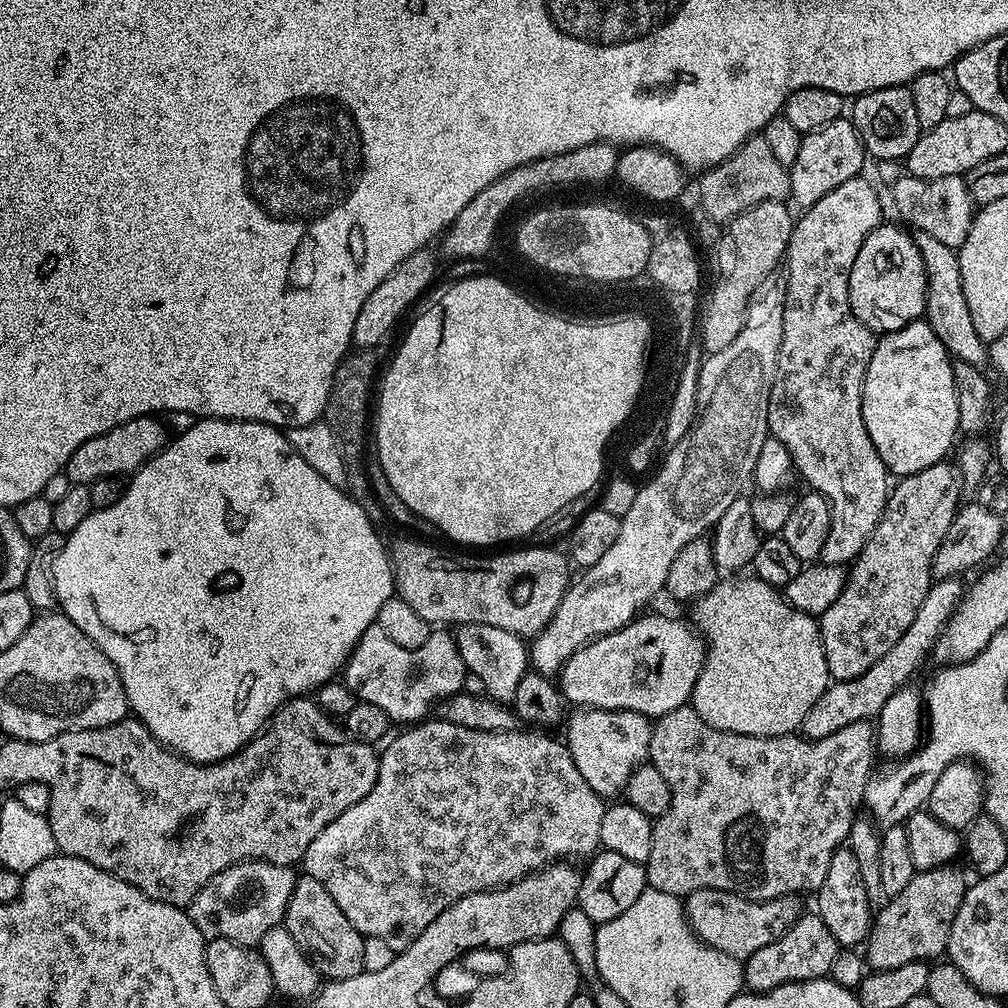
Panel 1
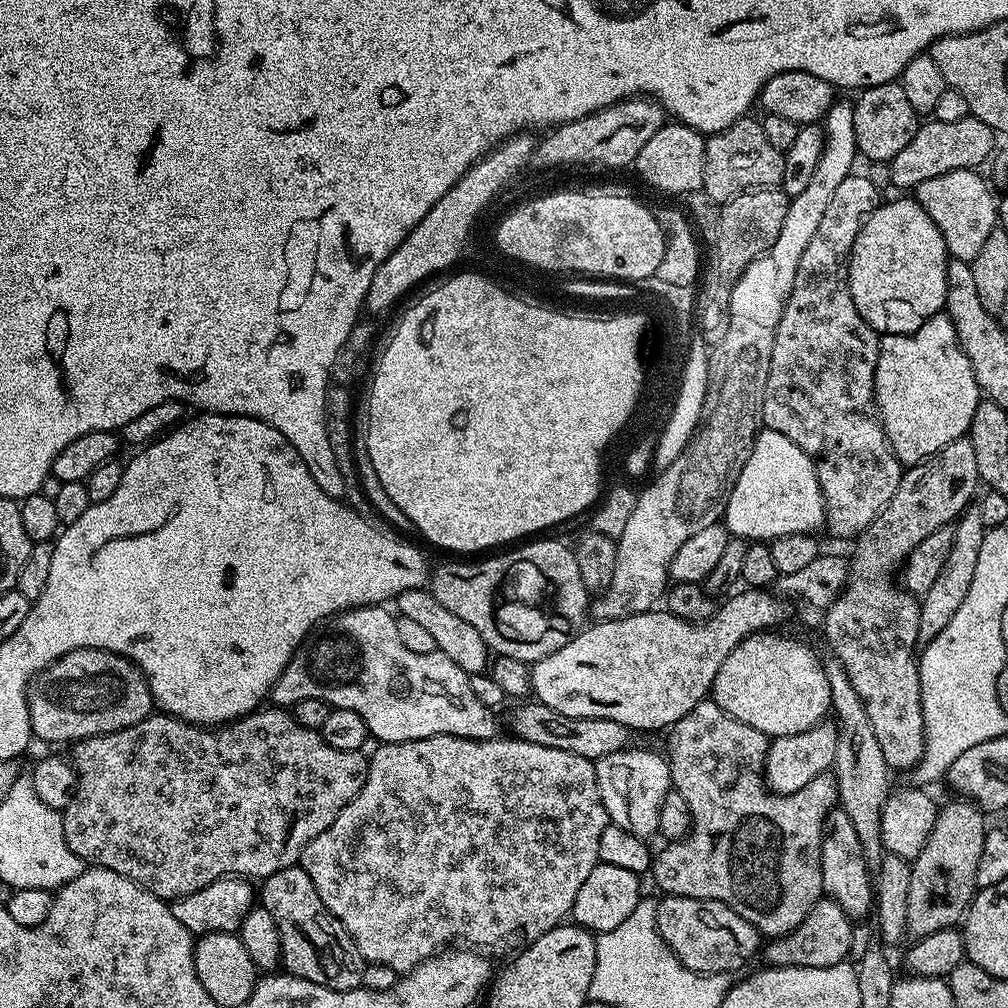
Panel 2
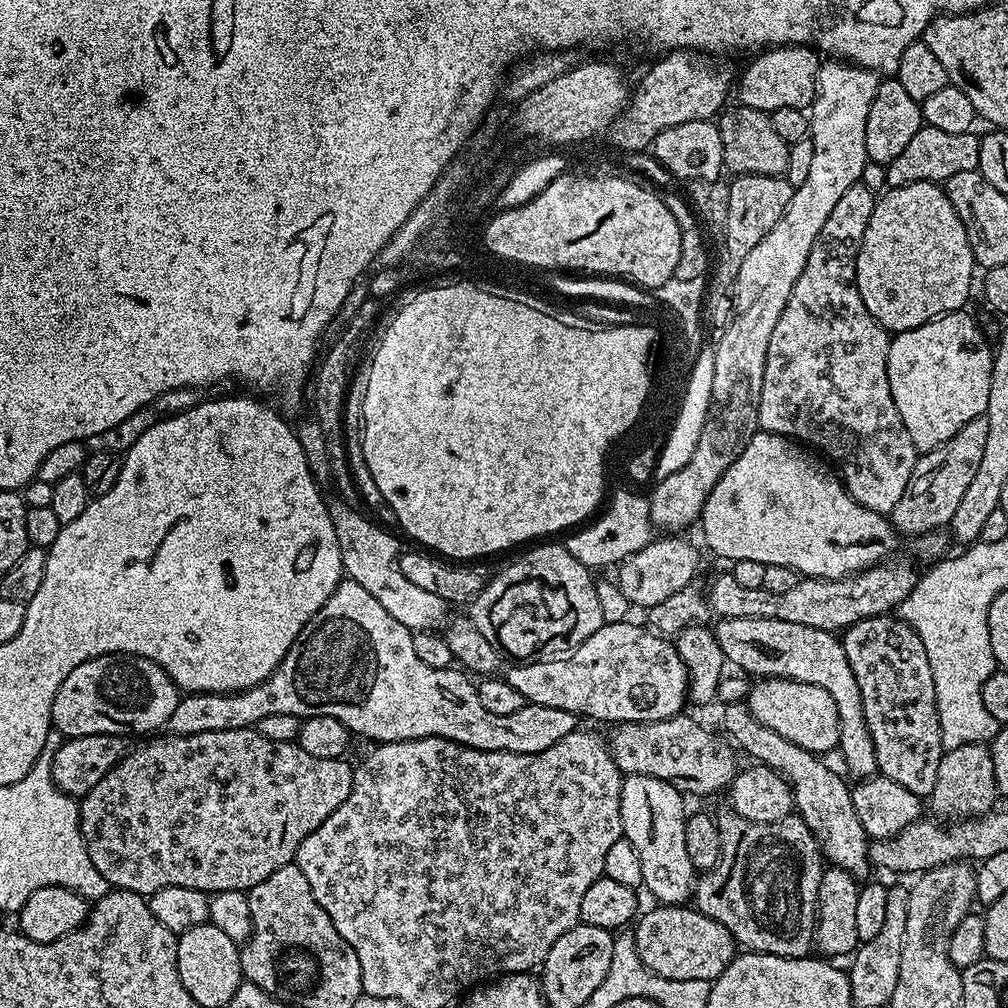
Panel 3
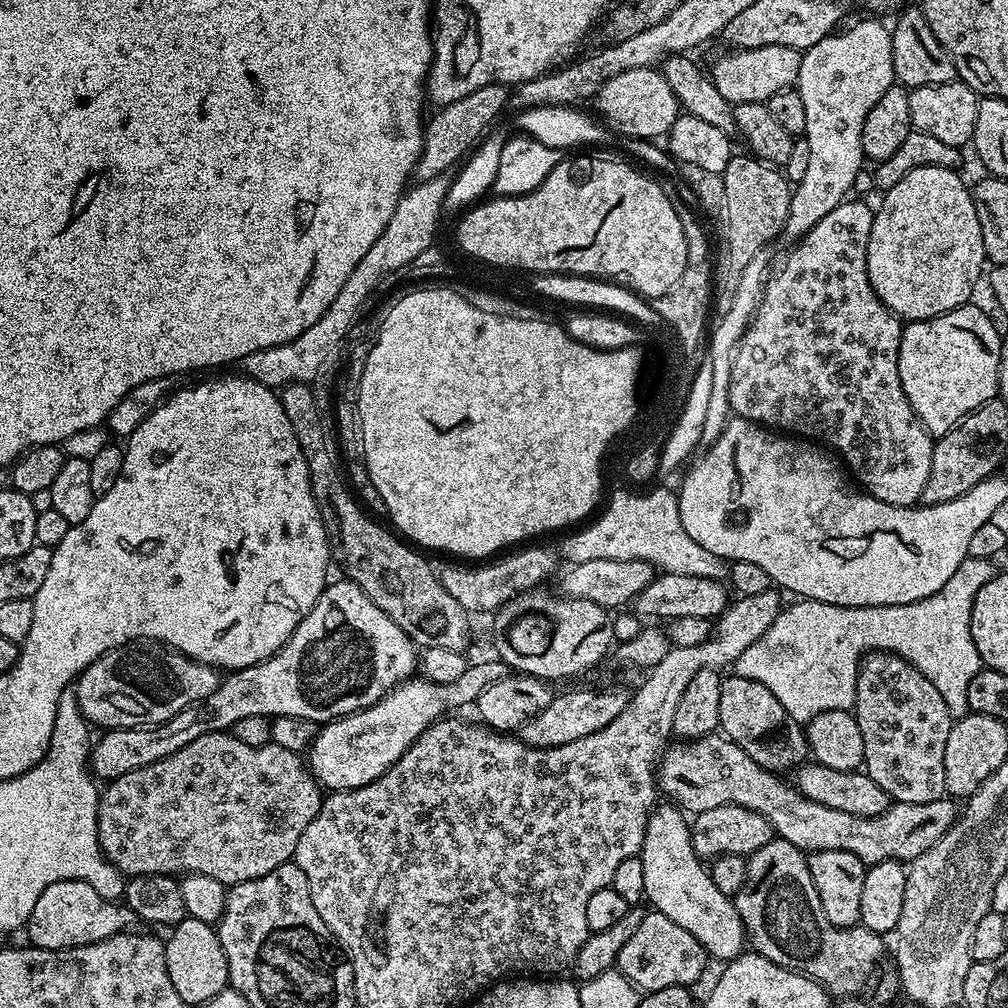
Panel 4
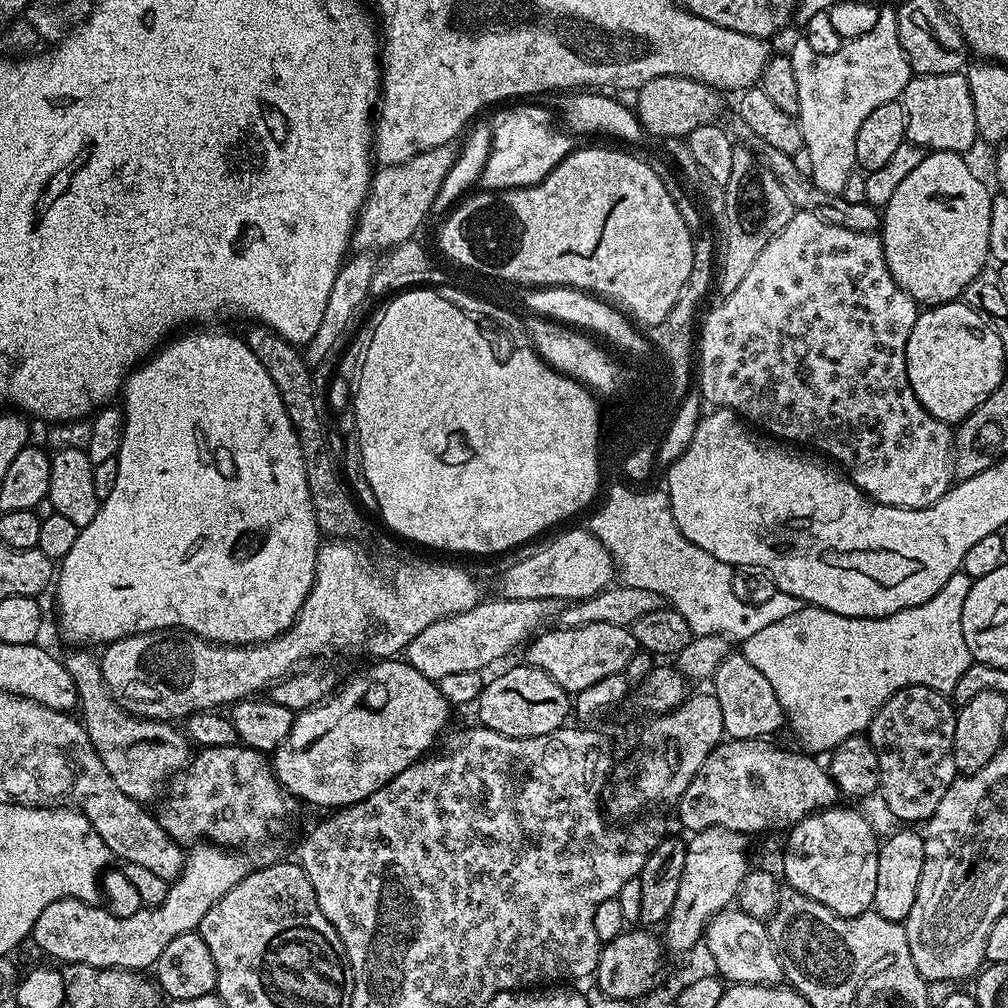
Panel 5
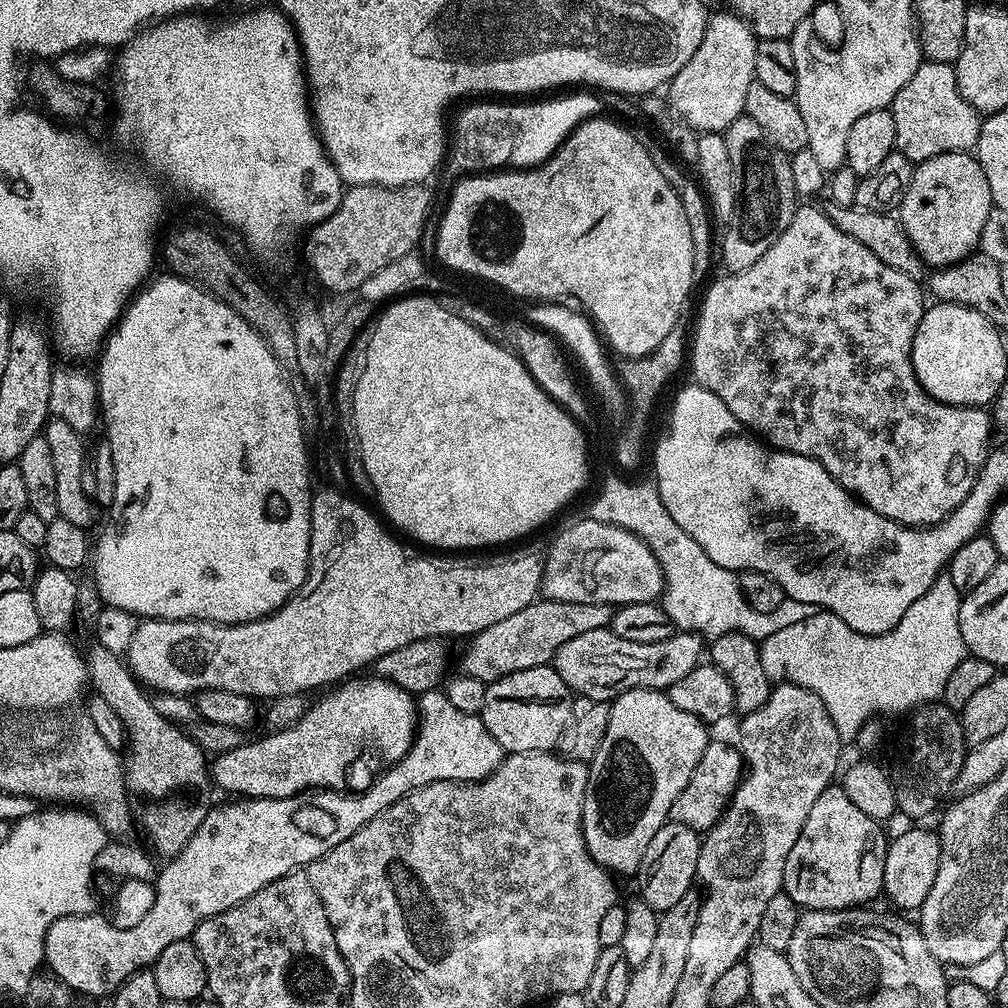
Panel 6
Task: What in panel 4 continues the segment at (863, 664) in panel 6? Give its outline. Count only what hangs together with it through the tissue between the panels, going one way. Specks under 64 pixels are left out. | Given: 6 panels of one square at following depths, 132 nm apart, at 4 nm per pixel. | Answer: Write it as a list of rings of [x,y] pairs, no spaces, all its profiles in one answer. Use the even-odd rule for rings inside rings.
[[[971,558],[964,560],[962,566],[958,570],[954,570],[950,582],[946,582],[946,586],[942,586],[942,590],[938,590],[938,594],[930,594],[930,598],[922,598],[918,602],[910,602],[909,604],[895,604],[894,606],[870,606],[863,608],[862,606],[834,606],[830,602],[818,602],[817,600],[797,599],[796,604],[787,605],[786,620],[792,623],[792,632],[788,632],[784,636],[784,644],[776,644],[772,648],[772,656],[764,656],[760,660],[760,672],[758,671],[758,679],[762,682],[762,686],[766,686],[766,690],[770,690],[770,694],[774,694],[774,698],[778,698],[778,702],[782,702],[782,706],[787,710],[788,715],[797,722],[807,722],[812,717],[817,716],[820,712],[826,710],[848,710],[855,705],[856,702],[856,679],[858,678],[858,670],[860,662],[866,655],[866,650],[879,650],[881,652],[892,652],[895,656],[902,656],[922,674],[926,674],[930,678],[930,682],[934,682],[934,686],[938,686],[938,694],[942,694],[942,702],[946,702],[946,706],[952,711],[953,717],[959,718],[968,715],[968,702],[966,700],[966,690],[970,687],[970,681],[974,679],[974,674],[978,674],[981,670],[980,655],[974,646],[974,638],[972,637],[972,607],[974,606],[974,598],[978,594],[978,590],[982,590],[982,586],[986,582],[990,582],[990,578],[994,575],[994,566],[992,560],[973,560]]]

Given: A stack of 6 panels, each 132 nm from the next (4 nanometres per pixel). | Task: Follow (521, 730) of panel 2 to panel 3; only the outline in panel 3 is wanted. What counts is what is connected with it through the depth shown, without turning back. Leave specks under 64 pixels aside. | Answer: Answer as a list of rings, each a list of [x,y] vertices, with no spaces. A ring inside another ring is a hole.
[[[685,714],[665,720],[647,720],[645,724],[620,722],[606,743],[621,773],[629,777],[649,776],[670,782],[680,792],[692,796],[708,796],[727,789],[738,771],[737,753],[727,748],[708,728]],[[732,752],[733,753],[732,753]],[[736,755],[736,756],[735,756]],[[692,795],[692,796],[691,796]]]

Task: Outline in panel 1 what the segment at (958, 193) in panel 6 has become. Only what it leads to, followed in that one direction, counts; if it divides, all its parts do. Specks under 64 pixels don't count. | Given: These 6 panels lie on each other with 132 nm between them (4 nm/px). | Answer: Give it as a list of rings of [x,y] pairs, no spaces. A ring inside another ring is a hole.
[[[882,222],[870,234],[866,234],[866,242],[862,242],[858,258],[854,258],[848,279],[850,306],[854,314],[876,334],[893,332],[921,319],[928,297],[922,254],[912,240],[912,232],[896,224]]]

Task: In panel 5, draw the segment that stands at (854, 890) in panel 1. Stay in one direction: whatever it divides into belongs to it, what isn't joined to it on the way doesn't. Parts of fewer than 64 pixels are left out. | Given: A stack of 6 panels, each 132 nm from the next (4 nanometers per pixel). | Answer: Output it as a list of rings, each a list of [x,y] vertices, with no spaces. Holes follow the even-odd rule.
[[[736,650],[729,651],[722,663],[716,668],[714,677],[714,694],[718,698],[718,706],[722,706],[722,722],[724,731],[734,740],[754,740],[768,738],[783,725],[786,720],[784,708],[778,702],[778,694],[774,694],[774,686],[766,682],[766,674],[762,674],[759,663]]]

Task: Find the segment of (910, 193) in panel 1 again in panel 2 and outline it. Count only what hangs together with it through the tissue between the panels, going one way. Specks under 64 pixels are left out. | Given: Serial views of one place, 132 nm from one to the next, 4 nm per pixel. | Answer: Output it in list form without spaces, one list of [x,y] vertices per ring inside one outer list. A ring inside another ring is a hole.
[[[971,168],[950,170],[946,174],[938,174],[938,178],[926,178],[926,182],[914,190],[915,200],[922,206],[922,210],[926,210],[926,214],[930,214],[934,226],[938,226],[946,242],[948,255],[953,260],[971,262],[978,258],[978,250],[982,250],[986,238],[990,238],[990,234],[998,228],[998,200],[995,195],[992,197],[988,189],[989,181],[984,181],[980,174]]]

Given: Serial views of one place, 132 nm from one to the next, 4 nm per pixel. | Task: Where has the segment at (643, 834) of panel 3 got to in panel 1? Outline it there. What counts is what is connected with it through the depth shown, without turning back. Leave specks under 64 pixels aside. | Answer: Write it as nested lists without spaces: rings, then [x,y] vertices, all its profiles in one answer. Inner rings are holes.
[[[577,707],[573,712],[576,713],[573,716],[571,713],[566,720],[566,743],[568,752],[574,758],[574,766],[578,766],[578,774],[582,774],[590,790],[594,790],[602,798],[619,797],[633,770],[648,760],[648,747],[652,737],[649,717],[630,710],[601,708]]]

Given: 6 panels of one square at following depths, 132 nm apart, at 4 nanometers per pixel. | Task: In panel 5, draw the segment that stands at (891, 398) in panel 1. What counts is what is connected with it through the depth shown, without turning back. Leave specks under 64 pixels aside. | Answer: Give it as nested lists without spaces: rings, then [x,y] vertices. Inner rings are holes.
[[[965,302],[928,306],[917,315],[906,346],[910,386],[928,412],[959,425],[1006,378],[1002,341],[989,321]]]

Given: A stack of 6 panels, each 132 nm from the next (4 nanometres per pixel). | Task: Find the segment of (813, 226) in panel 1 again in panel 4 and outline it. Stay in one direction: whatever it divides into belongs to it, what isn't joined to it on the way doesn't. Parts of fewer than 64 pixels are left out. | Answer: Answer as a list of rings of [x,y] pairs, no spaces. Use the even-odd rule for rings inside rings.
[[[849,198],[843,204],[834,206],[834,210],[826,214],[826,218],[819,220],[806,235],[799,237],[793,243],[796,245],[789,250],[784,265],[773,276],[771,273],[765,279],[764,290],[760,293],[760,305],[756,307],[756,313],[753,314],[748,328],[742,334],[740,345],[736,347],[736,355],[732,357],[728,393],[735,415],[769,430],[779,430],[781,433],[791,434],[796,438],[807,438],[809,441],[827,446],[843,461],[847,471],[854,477],[855,483],[867,495],[902,508],[915,505],[919,501],[922,490],[926,486],[926,478],[930,478],[930,458],[934,437],[924,428],[918,414],[914,414],[902,390],[902,378],[898,378],[898,350],[902,321],[880,301],[878,294],[874,294],[870,286],[870,278],[866,270],[866,246],[870,242],[870,226],[874,208],[873,205],[863,204],[863,202],[865,201],[860,198]]]

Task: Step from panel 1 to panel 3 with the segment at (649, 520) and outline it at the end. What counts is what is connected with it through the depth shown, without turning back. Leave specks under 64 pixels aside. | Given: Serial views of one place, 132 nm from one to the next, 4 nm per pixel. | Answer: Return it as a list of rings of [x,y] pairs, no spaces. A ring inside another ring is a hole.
[[[828,58],[823,61],[816,79],[816,97],[810,105],[810,139],[814,146],[814,158],[810,165],[810,174],[806,174],[806,182],[793,188],[792,197],[778,222],[774,222],[774,230],[742,258],[742,266],[736,275],[736,285],[732,287],[732,307],[734,309],[727,321],[720,341],[715,341],[716,357],[714,358],[714,382],[710,393],[710,404],[705,425],[702,426],[701,437],[694,447],[693,457],[682,469],[668,478],[662,478],[650,492],[650,514],[653,525],[664,527],[664,530],[684,530],[687,524],[695,525],[700,519],[706,498],[714,486],[718,486],[718,478],[726,474],[726,470],[740,457],[742,450],[750,442],[750,438],[760,428],[758,422],[758,398],[762,394],[762,374],[766,372],[766,346],[770,346],[770,334],[774,334],[774,326],[778,318],[782,318],[782,310],[786,310],[786,302],[790,298],[790,290],[794,282],[798,282],[798,274],[802,274],[802,266],[806,266],[806,258],[810,258],[810,250],[818,238],[822,226],[826,226],[826,218],[830,218],[830,210],[842,199],[842,194],[850,190],[850,186],[861,183],[863,167],[869,162],[866,154],[866,114],[870,114],[870,102],[874,102],[874,94],[878,90],[881,73],[871,72],[868,68],[859,68],[857,64],[849,64],[843,60]]]

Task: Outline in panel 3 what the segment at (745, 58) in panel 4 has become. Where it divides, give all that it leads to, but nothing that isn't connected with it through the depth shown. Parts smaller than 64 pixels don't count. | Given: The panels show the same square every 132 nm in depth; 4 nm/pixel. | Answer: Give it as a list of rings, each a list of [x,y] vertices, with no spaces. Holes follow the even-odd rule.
[[[802,44],[772,46],[752,59],[756,58],[749,62],[741,76],[739,73],[734,88],[735,95],[740,95],[739,103],[767,113],[782,110],[782,106],[807,109],[811,105],[816,97],[816,79],[822,63],[815,47]]]

